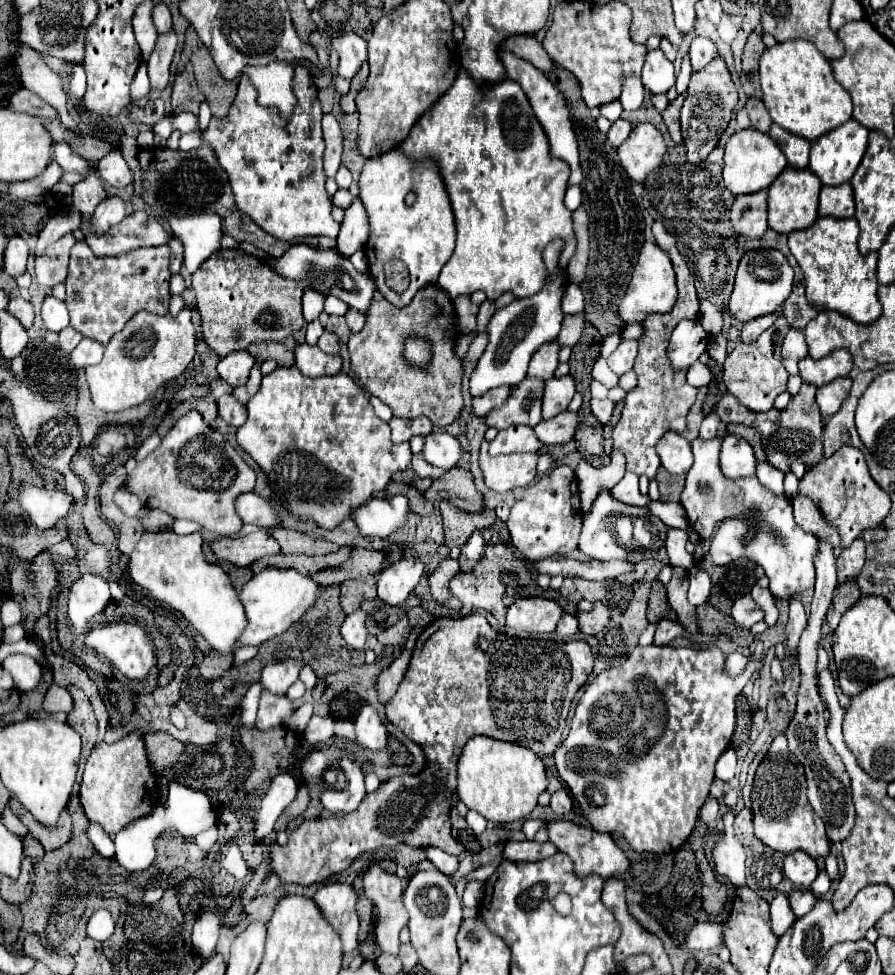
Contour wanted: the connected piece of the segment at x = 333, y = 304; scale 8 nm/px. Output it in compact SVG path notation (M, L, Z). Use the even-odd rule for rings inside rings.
M329 295L329 297L325 299L325 311L327 311L329 315L345 315L347 305L345 305L341 299Z

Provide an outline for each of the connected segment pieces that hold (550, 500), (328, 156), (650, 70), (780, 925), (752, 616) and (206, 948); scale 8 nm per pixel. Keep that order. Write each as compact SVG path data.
M569 465L553 467L541 481L533 483L525 495L511 507L507 529L511 543L529 561L539 561L551 555L571 555L577 551L581 531L581 507L579 507L579 485Z
M329 113L323 117L323 141L325 141L325 155L323 155L323 167L327 177L335 177L341 161L341 141L343 133L335 117Z
M653 49L647 53L643 67L643 85L653 93L667 93L675 85L673 63L659 51Z
M775 895L775 899L771 901L771 929L775 935L781 935L789 929L791 923L795 923L795 913L789 905L789 897L787 895Z
M743 595L741 599L735 601L735 605L731 609L731 617L735 619L737 625L741 625L743 629L749 629L751 625L755 625L757 621L763 619L763 611L755 605L751 595Z
M203 913L193 926L192 946L201 957L209 957L215 951L215 943L219 937L219 917L215 913Z

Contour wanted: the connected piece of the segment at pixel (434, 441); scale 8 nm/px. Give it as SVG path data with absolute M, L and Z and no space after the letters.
M441 431L441 433L431 433L425 437L425 447L423 447L423 457L435 467L441 469L453 469L459 465L463 457L463 447L457 441L457 437Z

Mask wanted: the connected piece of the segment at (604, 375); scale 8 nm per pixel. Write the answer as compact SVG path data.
M597 359L597 361L593 363L591 375L593 375L593 379L597 379L599 383L603 383L607 389L615 387L615 385L617 385L617 379L619 379L619 377L607 367L607 363L605 363L603 359Z

